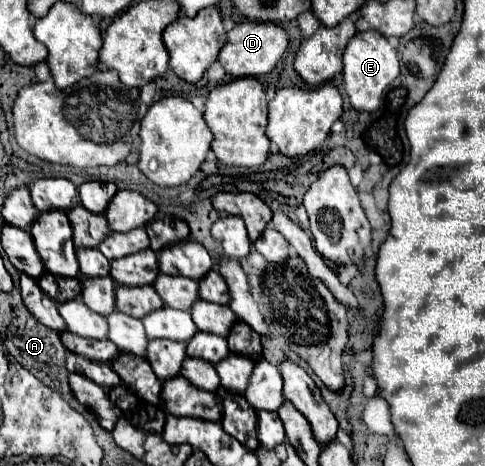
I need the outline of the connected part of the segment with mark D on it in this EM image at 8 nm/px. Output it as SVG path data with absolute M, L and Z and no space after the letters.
M240 22L228 32L228 42L220 50L218 60L222 68L234 78L262 76L262 74L268 74L276 66L276 62L286 52L286 46L288 46L288 36L284 28L276 24L264 24L264 22Z

